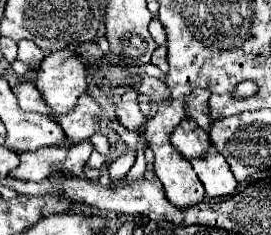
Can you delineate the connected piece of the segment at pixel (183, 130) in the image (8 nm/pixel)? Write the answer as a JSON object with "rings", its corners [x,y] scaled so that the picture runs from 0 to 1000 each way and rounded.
{"rings":[[[708,498],[649,532],[649,549],[627,566],[627,609],[686,677],[723,677],[745,660],[745,643],[760,643],[760,626],[782,617],[768,566],[745,557]]]}

